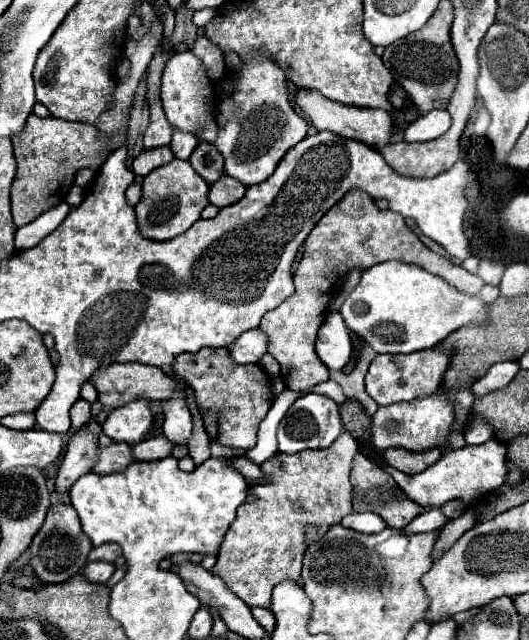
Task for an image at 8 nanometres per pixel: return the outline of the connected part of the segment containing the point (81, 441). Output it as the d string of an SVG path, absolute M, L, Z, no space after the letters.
M84 426L68 442L68 448L66 448L66 454L62 458L58 478L56 478L58 500L54 500L54 504L62 504L64 502L62 496L70 492L72 484L82 474L92 472L96 462L98 462L98 442L92 436L92 432Z

